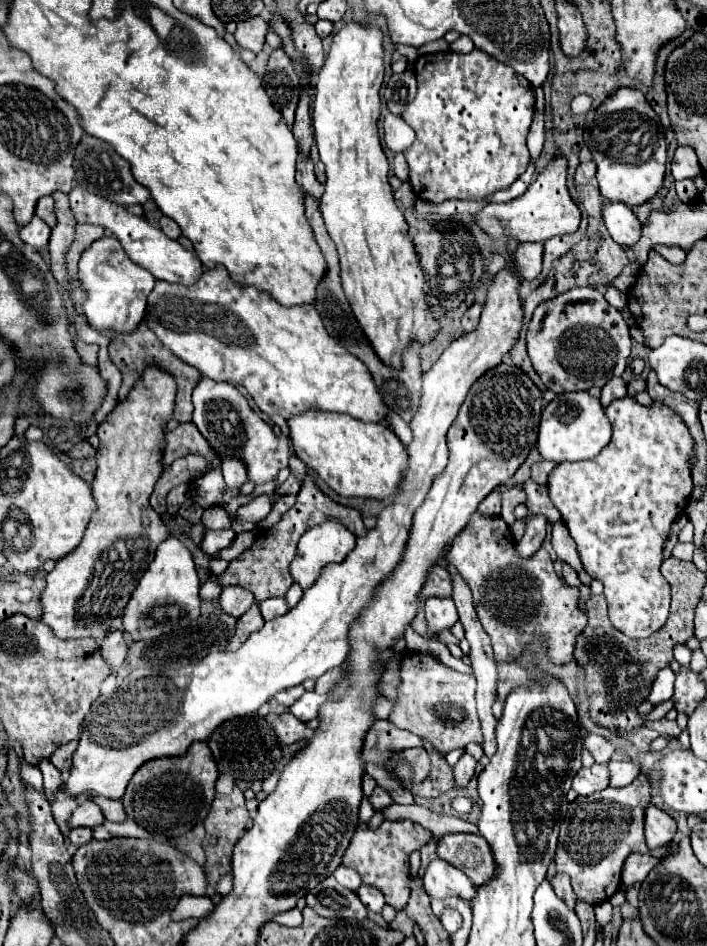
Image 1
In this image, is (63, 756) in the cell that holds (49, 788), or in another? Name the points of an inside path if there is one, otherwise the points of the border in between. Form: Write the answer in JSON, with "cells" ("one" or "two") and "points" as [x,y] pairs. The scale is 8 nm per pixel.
{"cells":"two","points":[[49,760],[54,764],[54,767],[56,767],[56,769],[58,769],[58,771],[62,773],[64,779]]}

